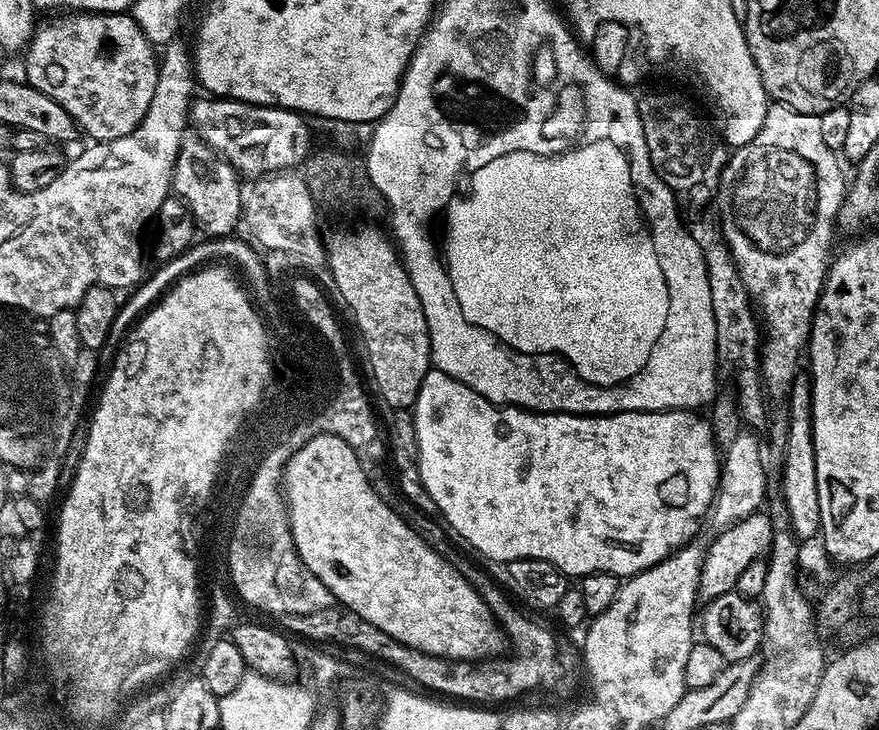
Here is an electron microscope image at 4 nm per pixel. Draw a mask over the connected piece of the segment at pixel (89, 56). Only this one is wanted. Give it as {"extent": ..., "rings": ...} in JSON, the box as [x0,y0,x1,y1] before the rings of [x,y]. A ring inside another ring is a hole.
{"extent":[22,12,160,141],"rings":[[[78,12],[56,14],[45,20],[48,21],[45,24],[43,21],[33,31],[22,53],[23,79],[34,86],[34,90],[42,90],[46,98],[54,98],[54,102],[74,118],[77,129],[89,136],[89,141],[113,140],[133,132],[146,110],[150,110],[150,98],[154,98],[160,73],[157,49],[139,28],[134,16],[123,12]]]}

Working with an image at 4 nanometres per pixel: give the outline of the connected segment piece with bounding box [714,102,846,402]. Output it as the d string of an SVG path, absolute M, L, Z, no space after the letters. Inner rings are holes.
M772 102L766 110L762 130L758 130L746 146L735 149L729 155L720 175L720 189L716 192L714 208L720 211L723 243L727 244L762 321L764 337L760 350L760 379L773 401L787 401L792 383L798 379L799 372L796 371L800 364L802 368L808 338L812 335L812 318L830 267L828 251L832 248L832 231L837 231L836 216L844 205L846 176L844 180L840 164L841 157L832 152L822 139L819 116L802 114L790 106Z

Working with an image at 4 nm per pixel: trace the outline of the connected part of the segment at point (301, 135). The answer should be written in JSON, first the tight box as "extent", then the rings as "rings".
{"extent":[191,98,313,178],"rings":[[[196,98],[192,101],[191,127],[196,127],[195,135],[221,153],[241,177],[259,178],[270,176],[272,172],[299,169],[313,151],[312,132],[307,124],[309,121],[299,112],[291,112],[289,108],[247,104],[241,100],[204,99],[208,100]]]}

